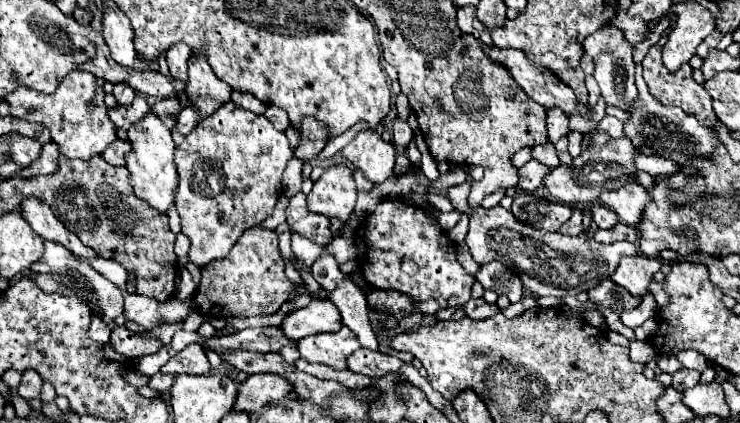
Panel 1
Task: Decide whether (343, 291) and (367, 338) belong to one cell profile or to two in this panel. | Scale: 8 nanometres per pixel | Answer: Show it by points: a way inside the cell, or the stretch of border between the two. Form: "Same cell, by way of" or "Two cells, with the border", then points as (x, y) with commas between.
Same cell, by way of (349, 320)

